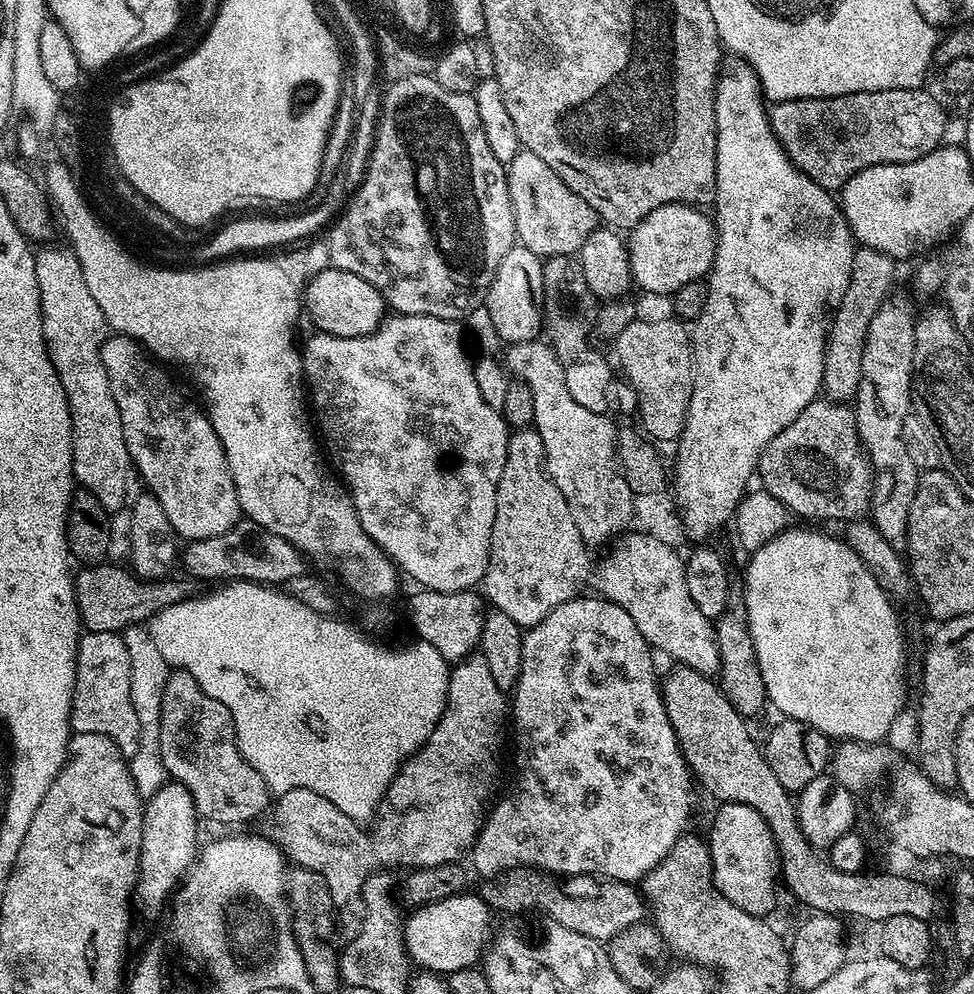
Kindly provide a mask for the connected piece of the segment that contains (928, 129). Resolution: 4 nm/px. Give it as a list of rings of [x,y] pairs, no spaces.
[[[923,87],[895,88],[805,100],[782,100],[771,105],[768,122],[795,168],[802,170],[806,178],[818,182],[818,186],[839,190],[858,170],[879,164],[912,162],[941,147],[943,140],[940,139],[948,128],[948,116],[944,113],[943,106],[924,91]]]

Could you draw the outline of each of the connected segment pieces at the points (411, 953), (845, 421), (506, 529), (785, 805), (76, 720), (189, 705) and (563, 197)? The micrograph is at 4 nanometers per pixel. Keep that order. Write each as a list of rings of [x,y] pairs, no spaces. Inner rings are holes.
[[[478,894],[468,895],[444,897],[433,904],[413,907],[409,916],[407,913],[402,924],[404,951],[417,969],[451,974],[457,970],[477,967],[486,951],[486,937],[494,928],[494,912]]]
[[[817,398],[774,438],[766,441],[758,457],[758,477],[763,491],[787,506],[793,517],[805,516],[805,521],[844,520],[851,522],[868,512],[868,499],[872,497],[872,463],[860,444],[856,433],[856,413],[847,403]]]
[[[494,514],[494,526],[492,527],[492,541],[490,542],[490,550],[488,551],[488,565],[484,571],[484,579],[482,581],[483,595],[488,595],[487,603],[492,608],[502,610],[502,614],[507,614],[509,618],[514,618],[514,622],[518,622],[521,629],[527,630],[532,625],[542,622],[542,618],[546,618],[546,614],[550,614],[550,610],[557,608],[562,602],[572,599],[581,591],[580,588],[584,583],[589,583],[590,580],[590,564],[588,568],[588,552],[590,552],[589,545],[584,543],[580,536],[578,526],[574,524],[574,518],[571,516],[497,516]]]
[[[683,665],[673,668],[674,670],[667,676],[666,682],[664,681],[661,687],[661,696],[666,706],[667,717],[670,718],[671,728],[675,731],[676,740],[679,742],[680,751],[695,781],[697,778],[703,788],[718,802],[748,805],[756,810],[769,826],[776,848],[783,849],[785,840],[791,834],[801,833],[801,826],[797,822],[795,801],[791,793],[786,791],[775,777],[770,764],[766,762],[763,749],[750,734],[747,726],[749,723],[740,715],[740,712],[734,710],[733,704],[725,698],[719,685],[711,677]]]
[[[88,632],[76,647],[76,681],[72,695],[73,733],[102,734],[110,738],[125,758],[140,745],[138,714],[130,702],[130,654],[126,654],[123,635]]]
[[[169,671],[166,690],[162,690],[160,749],[164,770],[175,783],[190,790],[190,798],[194,798],[196,814],[201,821],[244,824],[269,811],[269,781],[258,774],[256,765],[246,762],[238,750],[233,709],[227,703],[224,705],[222,701],[215,700],[210,693],[198,686],[188,672]]]
[[[527,150],[516,152],[506,166],[506,186],[519,247],[530,250],[536,256],[575,257],[586,238],[598,227],[598,217],[590,202],[586,202],[586,198],[578,198],[578,194],[574,194],[574,190],[570,190],[570,186],[566,186],[566,182],[562,182],[562,178],[558,178],[558,174],[554,174],[554,170],[550,170],[550,166],[538,158],[538,154]]]

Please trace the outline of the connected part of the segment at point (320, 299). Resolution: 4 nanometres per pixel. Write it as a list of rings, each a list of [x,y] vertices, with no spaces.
[[[328,267],[308,280],[302,288],[302,308],[326,336],[369,336],[386,319],[384,296],[370,282],[341,268]]]

